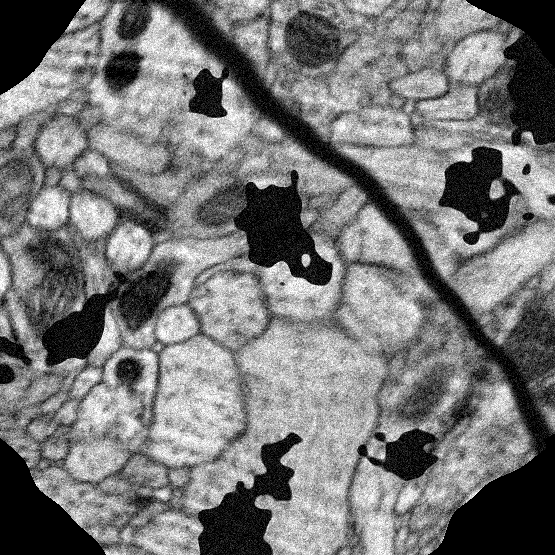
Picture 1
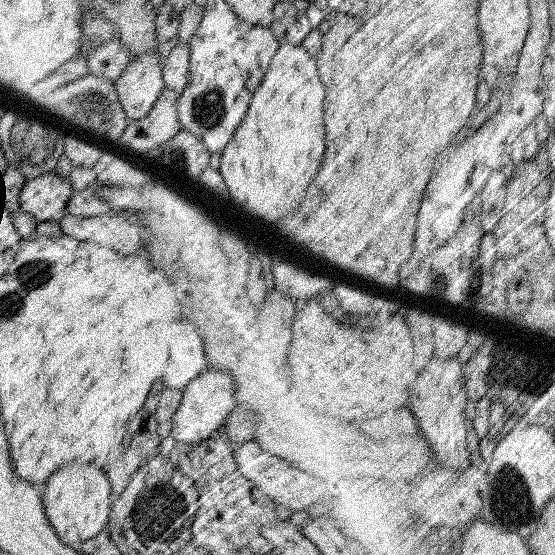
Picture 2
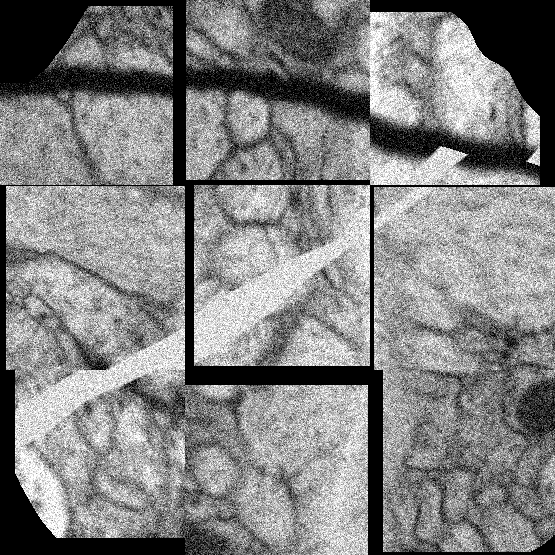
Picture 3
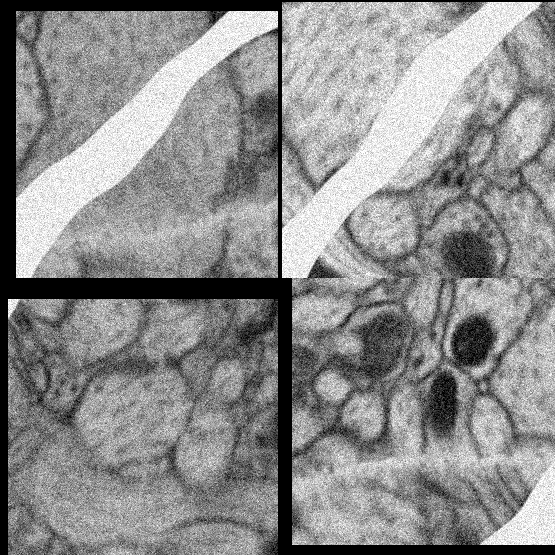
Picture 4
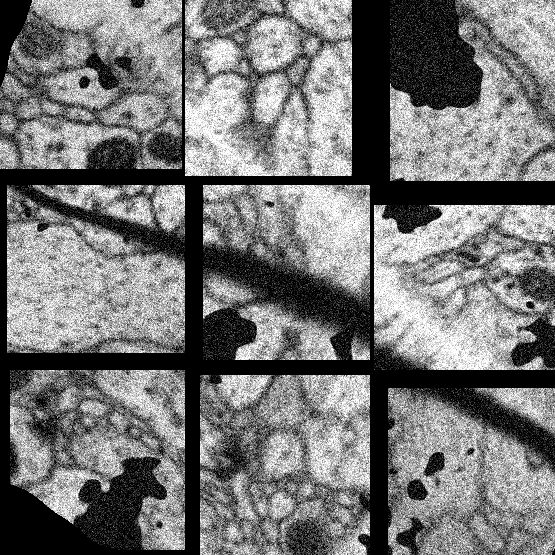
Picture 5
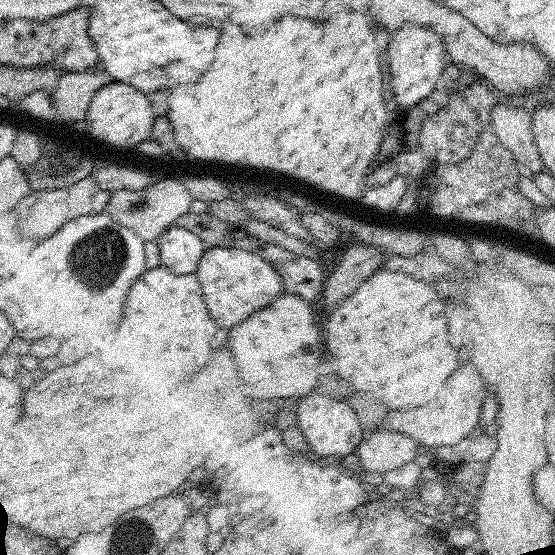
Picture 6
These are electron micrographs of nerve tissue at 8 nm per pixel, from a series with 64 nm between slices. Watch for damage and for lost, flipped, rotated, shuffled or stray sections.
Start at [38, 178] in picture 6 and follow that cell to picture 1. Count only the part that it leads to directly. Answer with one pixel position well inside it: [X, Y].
[50, 288]

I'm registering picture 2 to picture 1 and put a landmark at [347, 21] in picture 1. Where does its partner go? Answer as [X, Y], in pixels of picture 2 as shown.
[172, 553]

